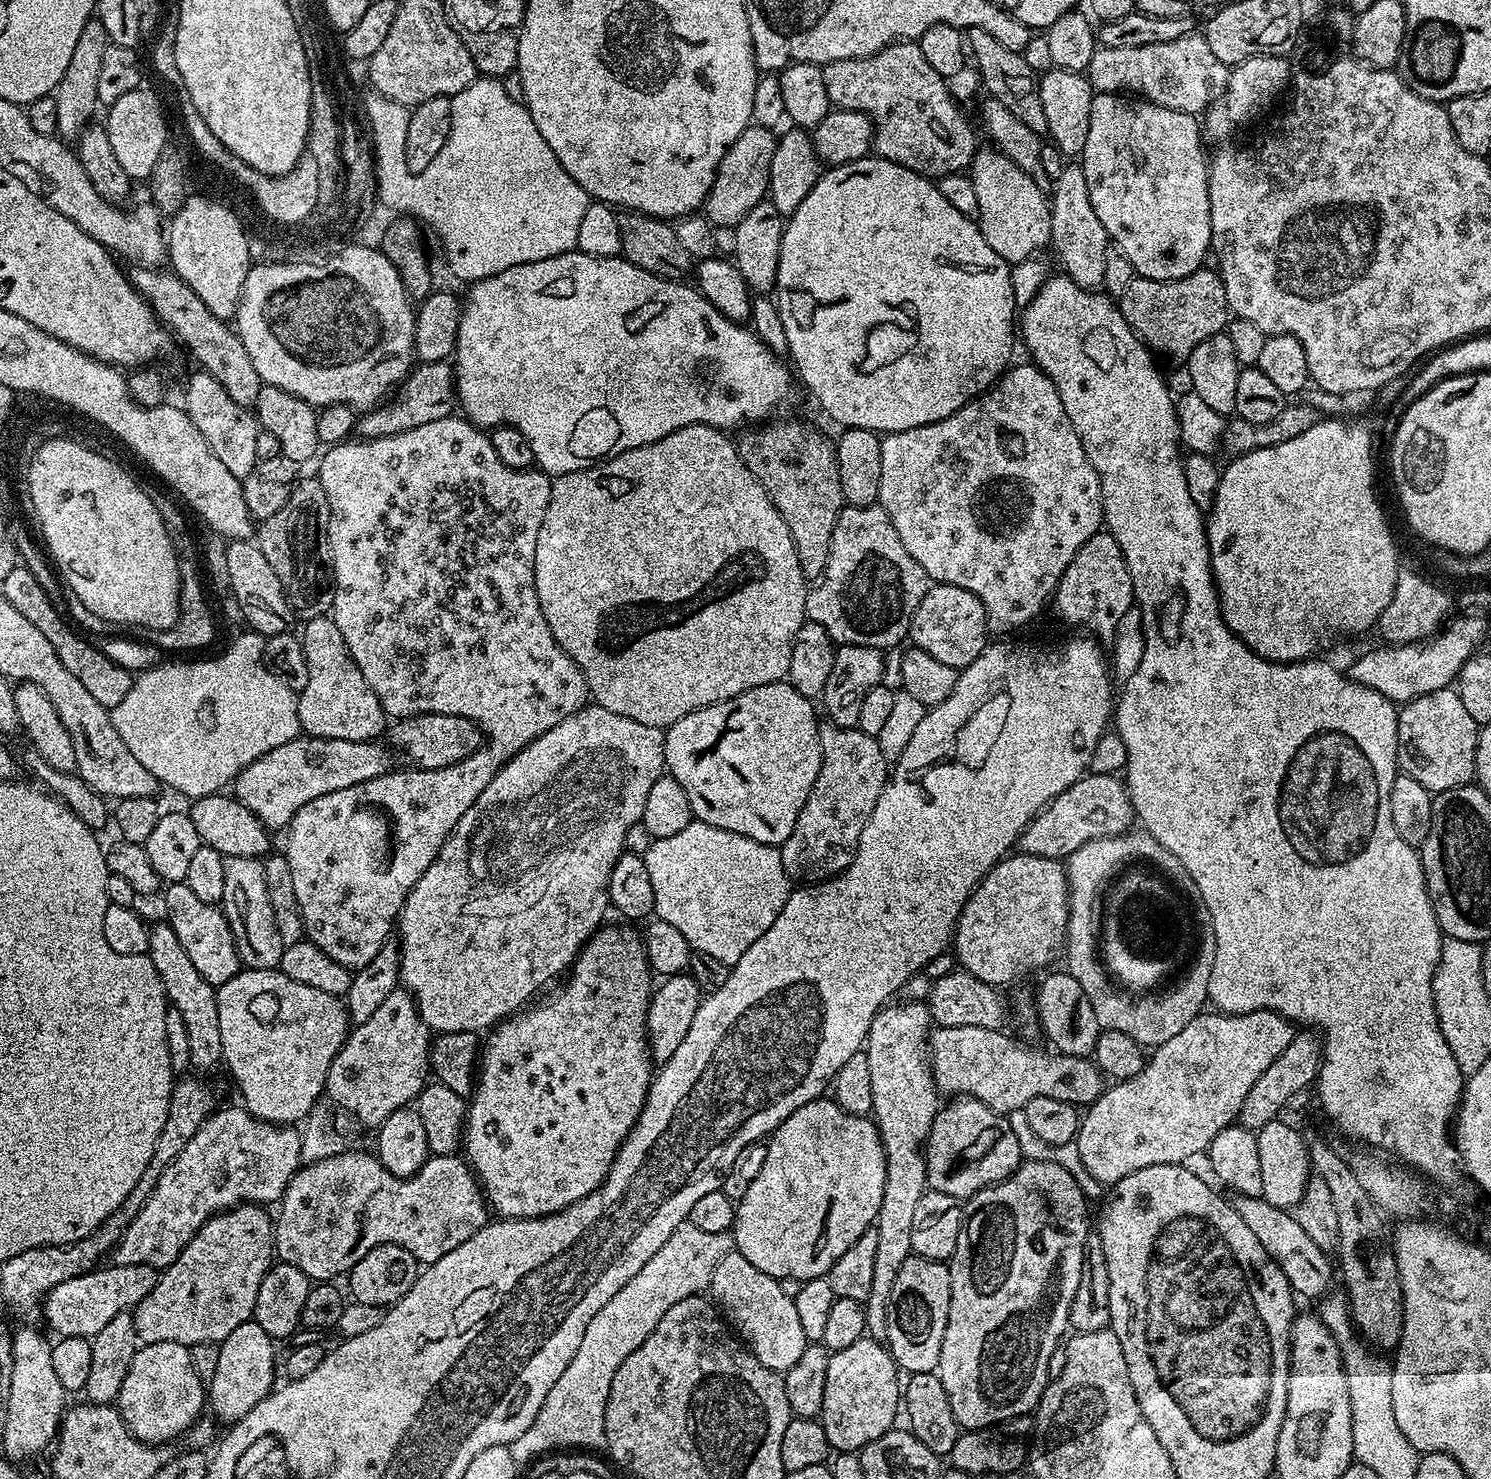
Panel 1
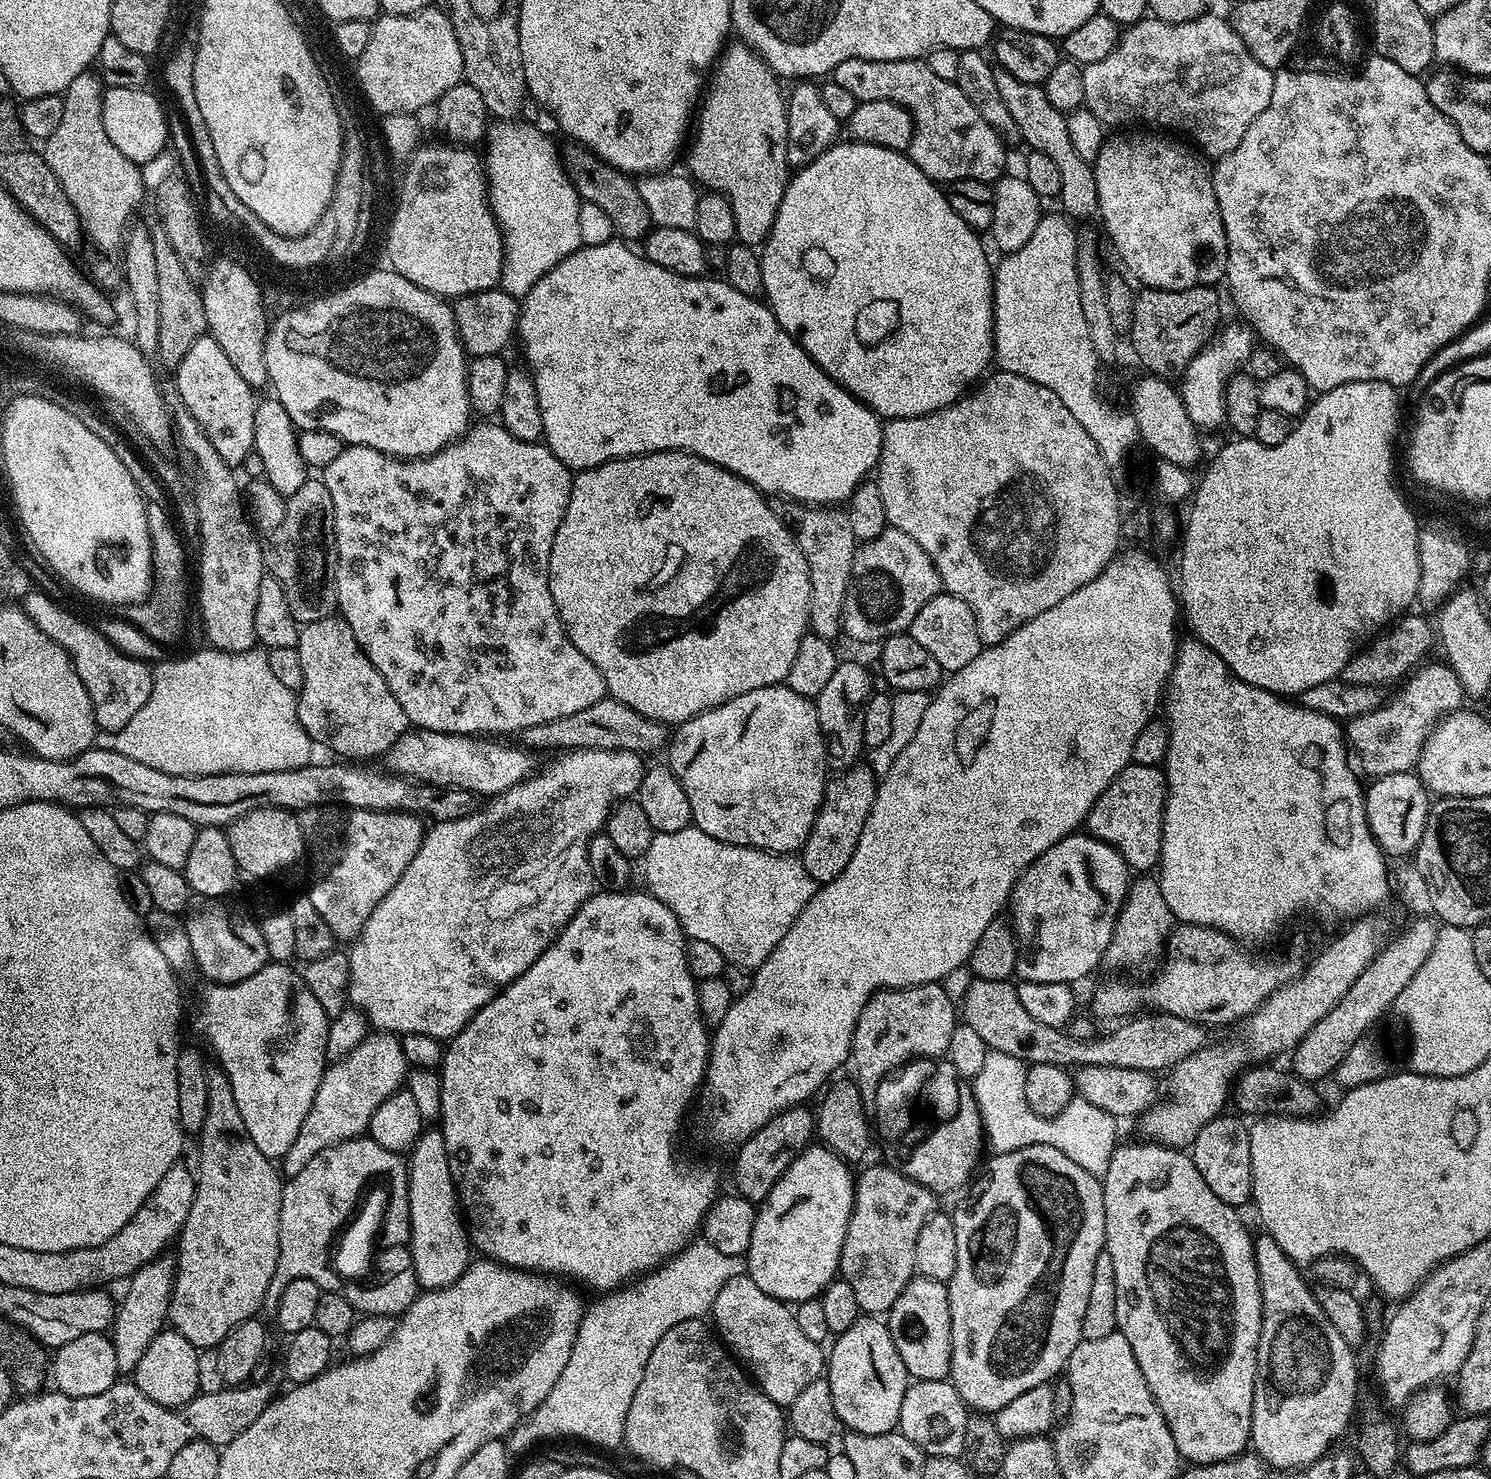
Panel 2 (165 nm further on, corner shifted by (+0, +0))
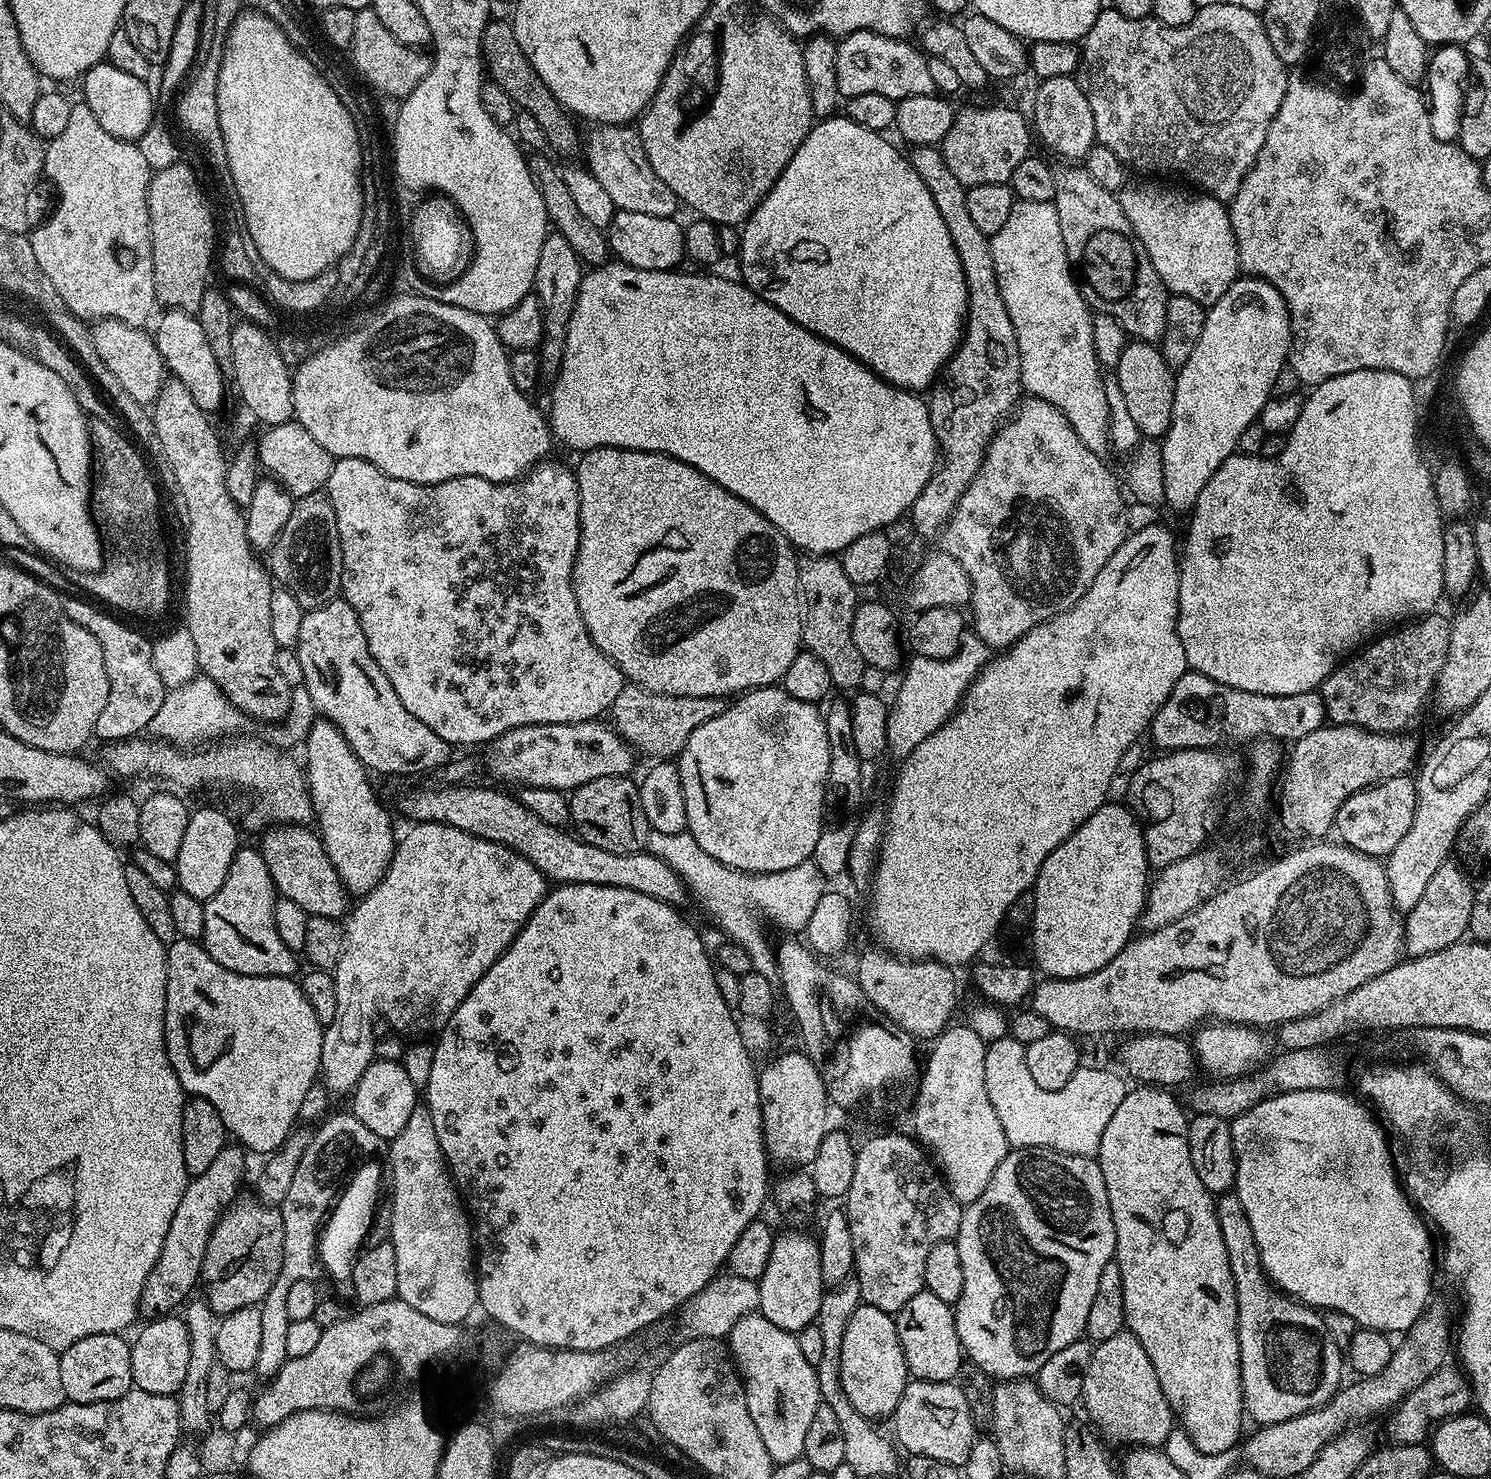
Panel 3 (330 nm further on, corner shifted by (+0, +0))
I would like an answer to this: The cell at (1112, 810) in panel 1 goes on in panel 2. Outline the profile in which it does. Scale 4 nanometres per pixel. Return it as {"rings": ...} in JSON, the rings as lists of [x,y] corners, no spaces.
{"rings":[[[1127,764],[1100,795],[1098,802],[1088,812],[1087,835],[1114,846],[1136,874],[1148,874],[1160,863],[1162,850],[1162,822],[1164,799],[1168,796],[1168,784],[1160,766]]]}

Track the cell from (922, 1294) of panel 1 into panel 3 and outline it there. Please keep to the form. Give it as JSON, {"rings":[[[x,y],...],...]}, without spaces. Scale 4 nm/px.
{"rings":[[[925,1290],[914,1294],[914,1298],[910,1298],[910,1302],[906,1302],[906,1306],[902,1306],[902,1310],[895,1313],[894,1319],[898,1330],[898,1342],[904,1351],[909,1377],[930,1382],[955,1381],[962,1363],[962,1349],[956,1329],[956,1313],[953,1305],[942,1302],[942,1298]]]}

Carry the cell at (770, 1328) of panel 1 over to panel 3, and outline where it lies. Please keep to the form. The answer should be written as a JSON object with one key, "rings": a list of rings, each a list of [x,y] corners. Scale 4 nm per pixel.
{"rings":[[[759,1311],[743,1316],[729,1330],[726,1347],[744,1381],[746,1410],[762,1435],[767,1453],[775,1463],[801,1459],[804,1455],[807,1427],[818,1410],[821,1398],[816,1365],[806,1362],[795,1335],[770,1322]]]}

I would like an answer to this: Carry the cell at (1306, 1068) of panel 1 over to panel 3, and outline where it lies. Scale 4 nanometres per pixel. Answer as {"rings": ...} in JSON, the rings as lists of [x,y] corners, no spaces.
{"rings":[[[1449,858],[1445,860],[1442,866],[1438,866],[1438,871],[1430,877],[1430,882],[1426,885],[1426,891],[1422,893],[1422,898],[1418,898],[1418,906],[1414,906],[1406,914],[1404,950],[1409,957],[1434,954],[1434,950],[1446,950],[1446,946],[1458,944],[1468,936],[1474,884],[1473,881],[1468,881],[1468,876],[1462,869],[1456,868],[1454,861],[1455,859]]]}

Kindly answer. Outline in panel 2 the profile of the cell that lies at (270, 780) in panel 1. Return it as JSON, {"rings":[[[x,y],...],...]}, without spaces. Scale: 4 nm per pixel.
{"rings":[[[416,728],[404,732],[390,746],[382,764],[387,771],[407,776],[413,782],[433,784],[435,788],[461,788],[477,798],[491,798],[528,779],[534,771],[533,753],[529,749],[516,742],[503,744],[500,740],[503,739]]]}

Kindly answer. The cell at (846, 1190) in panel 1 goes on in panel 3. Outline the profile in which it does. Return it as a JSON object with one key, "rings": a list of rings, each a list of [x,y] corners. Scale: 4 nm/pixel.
{"rings":[[[780,1232],[775,1237],[765,1272],[758,1279],[758,1311],[761,1316],[774,1322],[774,1326],[795,1334],[815,1321],[826,1291],[822,1282],[822,1266],[818,1262],[819,1253],[819,1243],[813,1237],[811,1240],[804,1232]]]}

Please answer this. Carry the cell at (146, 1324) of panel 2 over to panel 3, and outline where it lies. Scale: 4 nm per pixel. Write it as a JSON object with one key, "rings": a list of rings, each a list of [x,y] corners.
{"rings":[[[225,1146],[204,1173],[189,1179],[182,1202],[178,1202],[178,1210],[174,1210],[174,1218],[170,1218],[170,1230],[166,1230],[162,1254],[158,1254],[158,1262],[154,1262],[154,1270],[150,1270],[146,1278],[146,1286],[142,1286],[141,1317],[155,1318],[175,1313],[193,1295],[192,1287],[201,1283],[200,1271],[210,1234],[221,1214],[237,1199],[236,1191],[244,1180],[245,1149],[232,1147]]]}

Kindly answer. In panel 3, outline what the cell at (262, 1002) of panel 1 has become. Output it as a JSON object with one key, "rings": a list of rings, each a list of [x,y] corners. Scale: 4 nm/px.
{"rings":[[[177,938],[173,944],[167,945],[168,977],[166,978],[166,1010],[164,1011],[164,1041],[170,1058],[170,1066],[174,1074],[178,1074],[178,1082],[184,1087],[189,1097],[206,1098],[214,1110],[218,1110],[218,1118],[228,1127],[229,1133],[236,1136],[241,1145],[249,1153],[264,1152],[271,1154],[277,1152],[289,1136],[293,1135],[295,1124],[300,1120],[302,1101],[306,1099],[306,1090],[317,1083],[320,1075],[320,1059],[322,1058],[322,1038],[324,1028],[314,1018],[314,1010],[310,1002],[306,1002],[306,994],[302,994],[299,983],[290,976],[247,976],[226,970],[204,949],[203,943],[195,940],[182,940]]]}

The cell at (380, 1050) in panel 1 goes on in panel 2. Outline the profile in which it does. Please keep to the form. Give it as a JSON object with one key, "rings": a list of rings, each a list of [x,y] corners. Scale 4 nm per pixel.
{"rings":[[[379,1030],[368,1034],[360,1045],[340,1060],[331,1061],[325,1067],[318,1094],[314,1094],[314,1106],[310,1106],[310,1114],[306,1114],[306,1122],[302,1122],[298,1138],[294,1138],[294,1146],[290,1146],[282,1157],[283,1175],[289,1177],[298,1174],[298,1170],[302,1170],[302,1166],[306,1166],[306,1162],[310,1162],[318,1150],[326,1150],[326,1146],[365,1135],[374,1110],[378,1110],[386,1098],[405,1087],[409,1069],[401,1037]]]}

